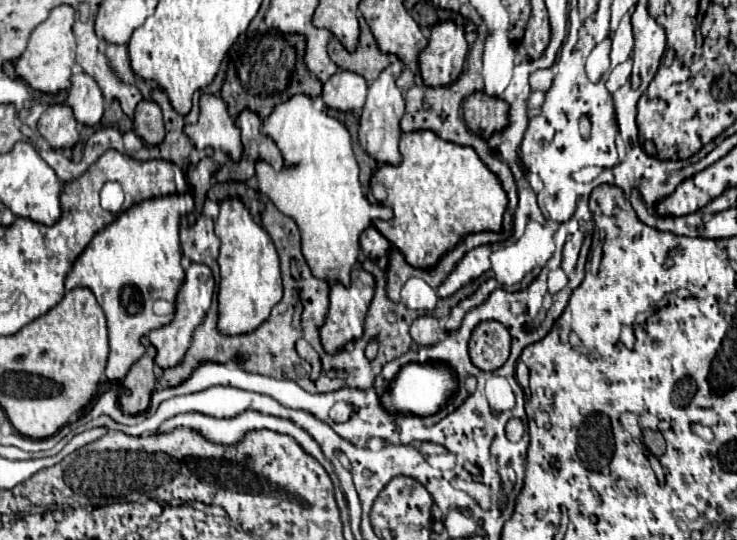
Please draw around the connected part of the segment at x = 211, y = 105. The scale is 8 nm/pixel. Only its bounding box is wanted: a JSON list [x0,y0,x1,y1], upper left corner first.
[185,93,241,161]

